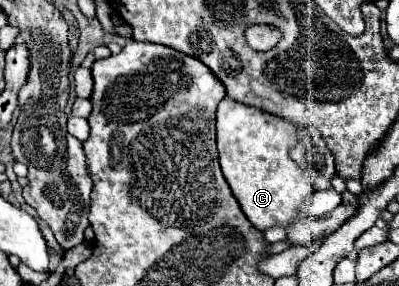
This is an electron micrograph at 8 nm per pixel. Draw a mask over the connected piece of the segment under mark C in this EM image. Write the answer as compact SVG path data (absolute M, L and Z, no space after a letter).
M223 98L217 108L217 150L223 176L233 190L241 210L257 230L287 224L309 200L311 186L291 160L291 146L297 142L297 128L277 116L253 106Z

